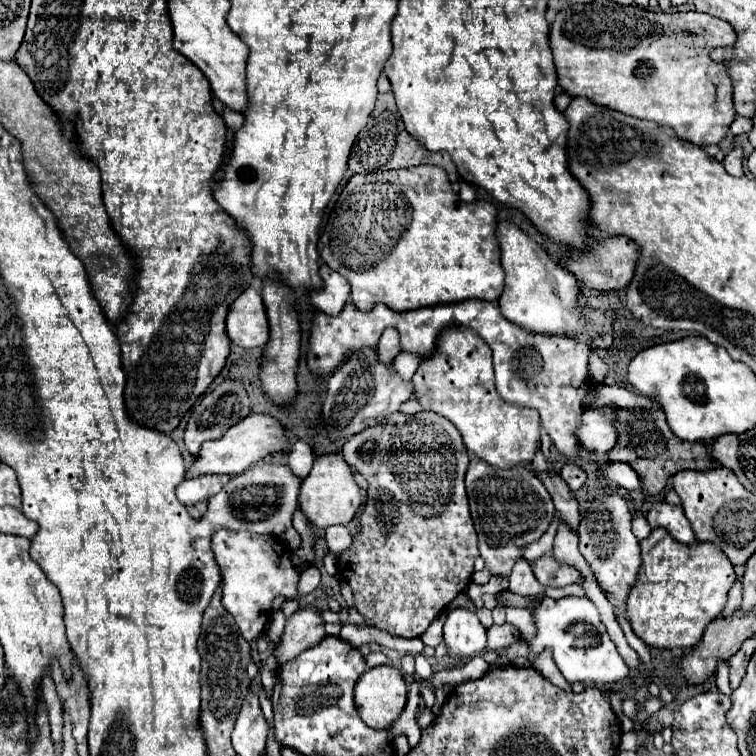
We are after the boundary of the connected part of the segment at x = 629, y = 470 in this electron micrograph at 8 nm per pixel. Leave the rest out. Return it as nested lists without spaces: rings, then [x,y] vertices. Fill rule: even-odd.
[[[607,461],[607,463],[599,465],[599,471],[601,471],[603,479],[607,479],[611,485],[615,485],[619,489],[625,489],[625,491],[643,489],[639,473],[627,463],[611,463],[611,461]]]

